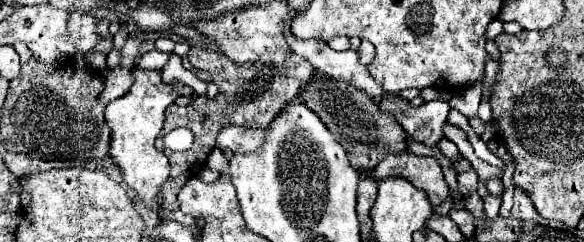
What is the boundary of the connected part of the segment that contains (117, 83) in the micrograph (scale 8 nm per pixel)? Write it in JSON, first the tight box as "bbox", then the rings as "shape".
{"bbox":[98,68,132,104],"shape":[[[114,68],[114,70],[110,70],[110,76],[104,82],[104,90],[98,98],[100,98],[100,102],[108,104],[108,102],[120,98],[120,94],[126,94],[130,90],[130,86],[132,86],[132,72]]]}

